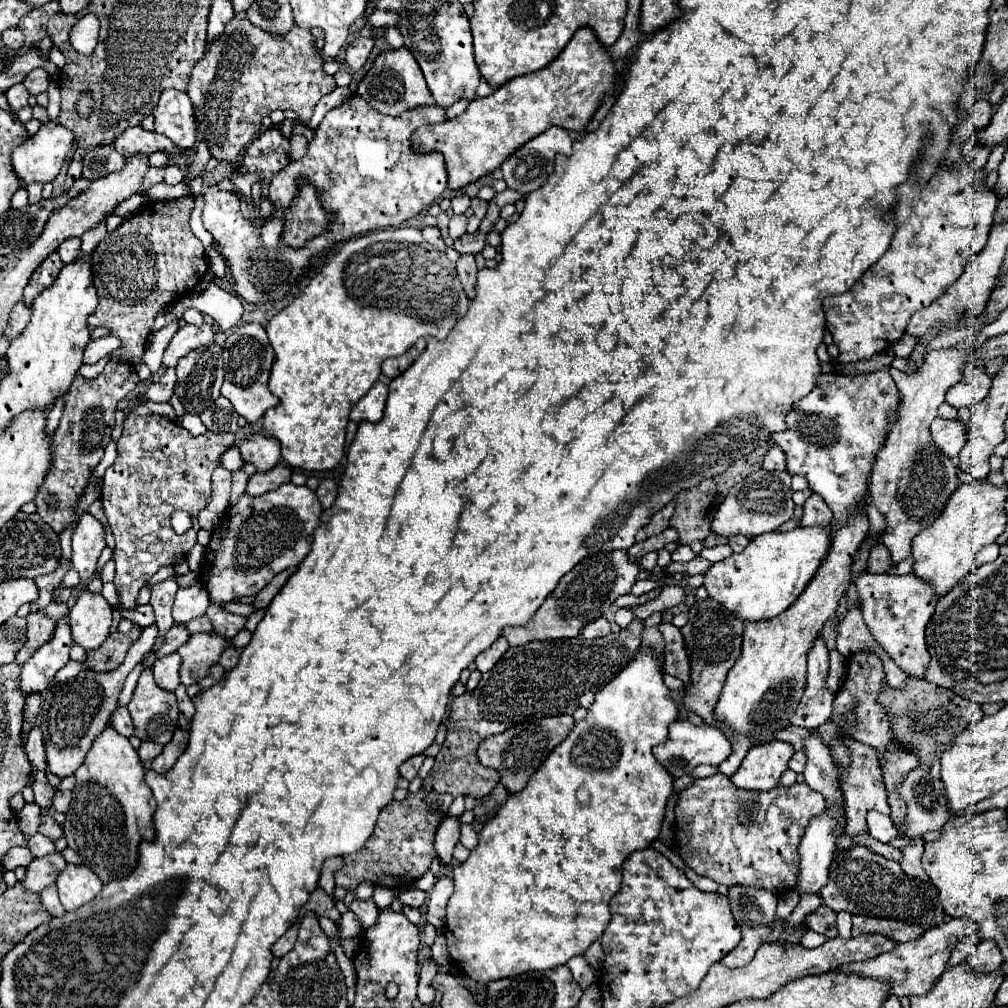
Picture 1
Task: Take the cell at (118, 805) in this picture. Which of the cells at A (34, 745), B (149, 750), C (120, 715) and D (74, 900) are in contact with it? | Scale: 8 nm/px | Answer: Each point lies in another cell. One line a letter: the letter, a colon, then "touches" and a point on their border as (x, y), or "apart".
A: apart
B: touches (140, 759)
C: touches (118, 731)
D: touches (94, 872)

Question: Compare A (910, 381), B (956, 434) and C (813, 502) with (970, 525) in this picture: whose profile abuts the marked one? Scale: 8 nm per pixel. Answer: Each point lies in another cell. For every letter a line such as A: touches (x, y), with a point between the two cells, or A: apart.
A: touches (935, 520)
B: apart
C: apart

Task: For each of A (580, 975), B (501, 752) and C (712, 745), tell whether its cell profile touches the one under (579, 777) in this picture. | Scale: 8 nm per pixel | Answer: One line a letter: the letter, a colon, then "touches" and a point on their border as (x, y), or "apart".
A: touches (574, 956)
B: touches (544, 760)
C: touches (659, 744)

